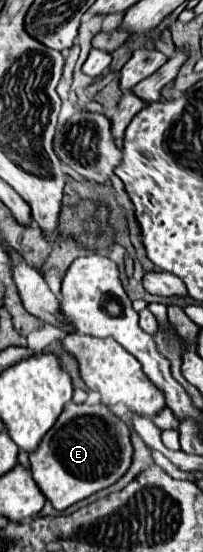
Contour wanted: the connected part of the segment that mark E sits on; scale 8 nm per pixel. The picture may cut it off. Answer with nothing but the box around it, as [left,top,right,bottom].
[30,401,132,511]

